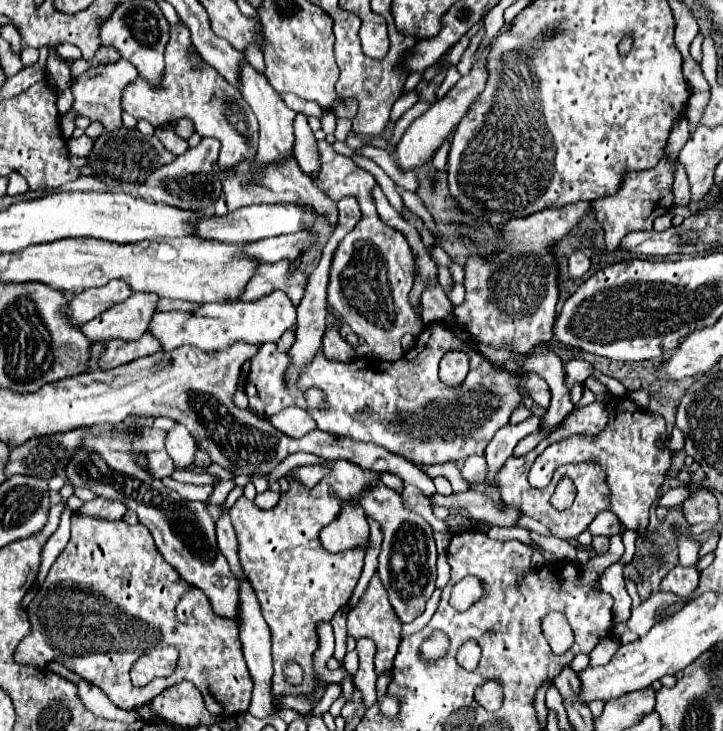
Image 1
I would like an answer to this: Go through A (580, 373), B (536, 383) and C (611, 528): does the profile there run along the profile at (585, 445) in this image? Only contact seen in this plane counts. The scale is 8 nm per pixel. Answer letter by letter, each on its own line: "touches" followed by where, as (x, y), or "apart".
A: apart
B: apart
C: touches (616, 515)

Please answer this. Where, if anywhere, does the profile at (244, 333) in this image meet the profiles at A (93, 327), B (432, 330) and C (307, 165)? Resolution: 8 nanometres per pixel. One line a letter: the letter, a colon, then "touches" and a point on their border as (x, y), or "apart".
A: touches (150, 321)
B: touches (268, 341)
C: apart

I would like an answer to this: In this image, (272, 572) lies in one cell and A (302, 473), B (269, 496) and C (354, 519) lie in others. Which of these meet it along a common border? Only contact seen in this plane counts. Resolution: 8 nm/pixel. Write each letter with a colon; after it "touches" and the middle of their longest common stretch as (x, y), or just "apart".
A: touches (316, 484)
B: touches (267, 509)
C: touches (330, 523)

